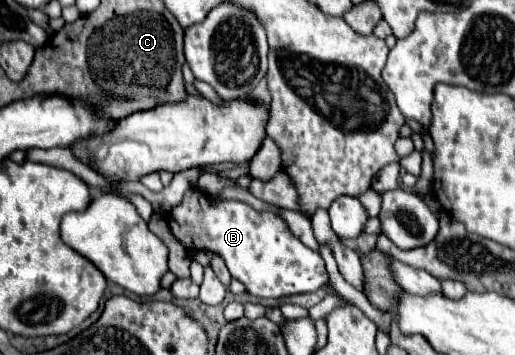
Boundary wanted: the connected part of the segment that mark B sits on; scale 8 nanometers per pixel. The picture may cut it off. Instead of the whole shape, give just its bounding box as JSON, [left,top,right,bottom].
[169,187,329,299]

